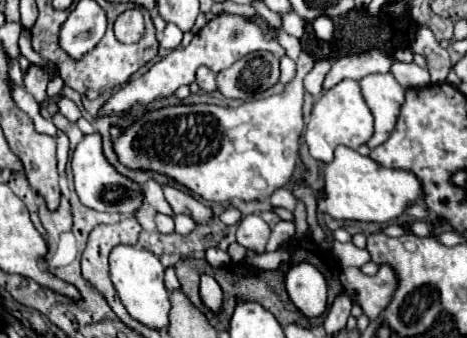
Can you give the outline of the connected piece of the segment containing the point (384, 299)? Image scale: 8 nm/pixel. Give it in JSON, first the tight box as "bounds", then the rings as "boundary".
{"bounds":[341,264,397,320],"boundary":[[[383,264],[375,276],[365,276],[359,268],[343,268],[341,284],[349,294],[355,294],[353,302],[375,320],[389,306],[389,300],[397,290],[397,272],[387,264]]]}

